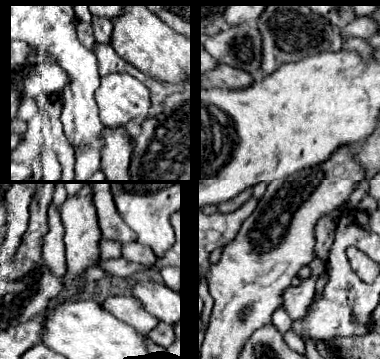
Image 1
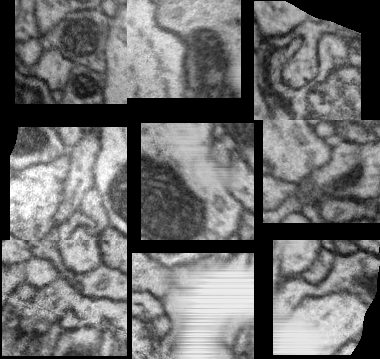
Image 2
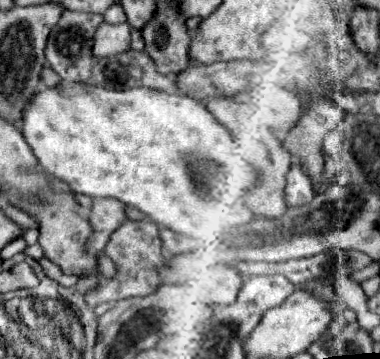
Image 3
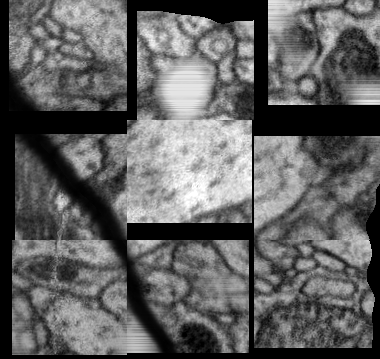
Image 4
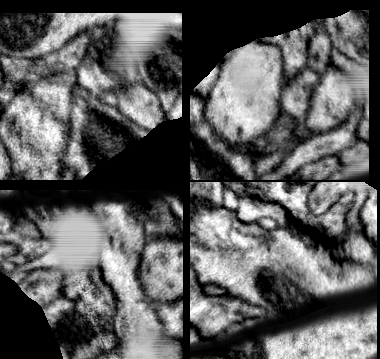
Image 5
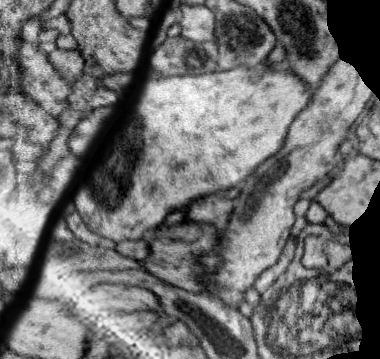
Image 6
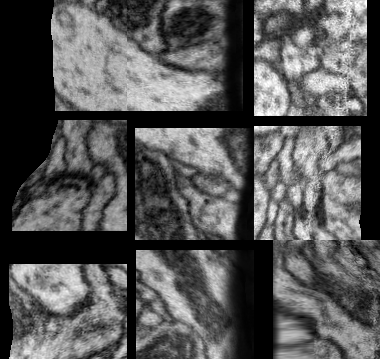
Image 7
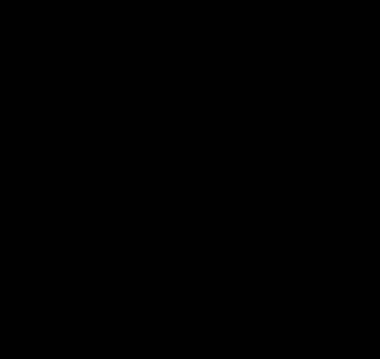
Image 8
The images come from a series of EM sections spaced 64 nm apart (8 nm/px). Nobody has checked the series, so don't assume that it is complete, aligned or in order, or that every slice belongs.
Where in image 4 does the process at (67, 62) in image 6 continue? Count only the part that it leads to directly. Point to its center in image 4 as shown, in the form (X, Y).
(76, 51)

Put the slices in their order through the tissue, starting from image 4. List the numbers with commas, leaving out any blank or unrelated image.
4, 3, 6, 2, 5, 1, 7

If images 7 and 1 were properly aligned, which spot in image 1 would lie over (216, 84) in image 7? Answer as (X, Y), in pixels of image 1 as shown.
(232, 106)

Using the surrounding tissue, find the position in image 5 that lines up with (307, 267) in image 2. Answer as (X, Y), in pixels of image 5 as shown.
(306, 106)

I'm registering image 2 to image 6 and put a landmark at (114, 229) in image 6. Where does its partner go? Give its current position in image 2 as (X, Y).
(219, 223)

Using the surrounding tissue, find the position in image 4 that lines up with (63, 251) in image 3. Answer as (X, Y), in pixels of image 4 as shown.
(277, 264)

